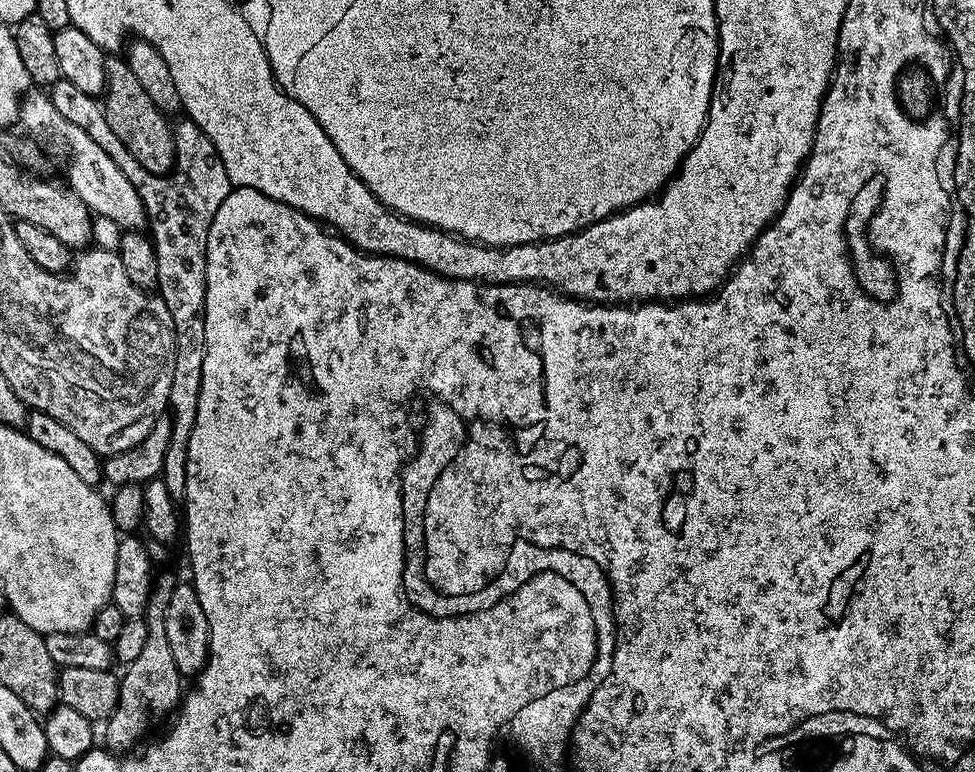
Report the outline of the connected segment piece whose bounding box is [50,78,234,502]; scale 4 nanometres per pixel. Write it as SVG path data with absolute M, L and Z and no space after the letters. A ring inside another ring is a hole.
M60 79L50 86L50 95L54 102L54 110L66 118L66 122L74 122L78 130L86 130L110 158L114 158L114 166L130 178L134 190L138 190L138 198L142 198L144 208L148 212L150 236L156 245L158 254L158 282L156 288L160 299L166 302L170 310L170 318L176 331L176 365L174 366L174 382L170 390L170 419L172 422L172 438L166 452L166 462L162 479L166 490L176 501L184 499L186 490L186 462L188 461L188 443L192 440L192 431L196 421L196 407L200 397L200 380L204 376L204 347L206 346L206 330L204 329L204 307L208 293L208 235L214 222L214 214L218 214L218 206L226 202L233 192L234 185L228 179L226 166L218 154L218 150L210 142L206 133L193 120L184 118L174 128L176 137L176 167L166 176L156 176L146 170L118 142L118 134L110 130L106 122L104 105L97 97L87 96L78 90L74 82Z

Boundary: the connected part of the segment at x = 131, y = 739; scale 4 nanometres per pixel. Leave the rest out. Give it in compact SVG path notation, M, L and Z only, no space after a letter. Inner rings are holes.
M164 572L155 577L152 585L152 593L148 599L146 619L148 622L147 636L142 651L134 662L125 667L125 674L121 675L119 688L119 701L111 716L108 717L105 726L103 743L114 754L126 754L133 751L145 734L150 722L151 714L154 716L171 715L181 704L184 689L178 666L175 665L174 654L170 651L170 642L166 635L166 610L170 606L172 592L176 589L177 577Z

